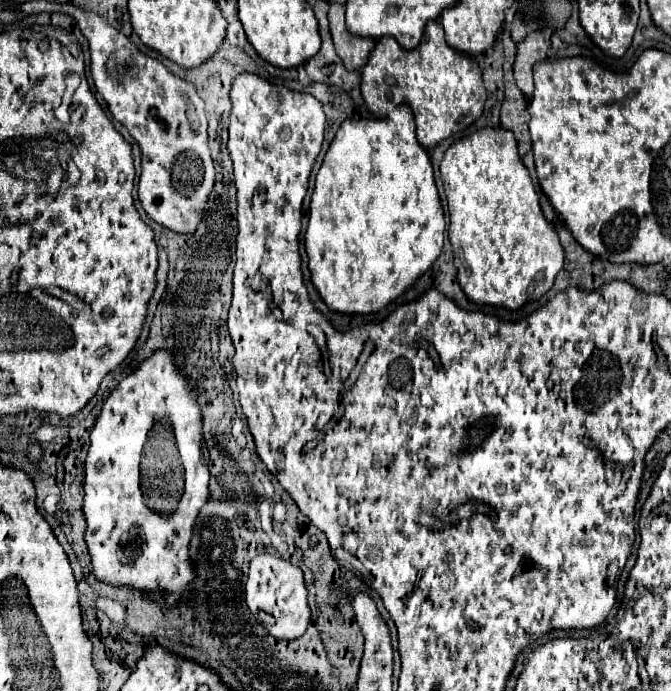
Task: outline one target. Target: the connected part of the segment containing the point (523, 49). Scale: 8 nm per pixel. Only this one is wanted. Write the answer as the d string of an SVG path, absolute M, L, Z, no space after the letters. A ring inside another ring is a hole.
M550 29L534 31L518 45L518 55L516 55L516 63L514 63L514 79L516 79L518 89L528 99L532 97L532 89L534 89L534 85L532 85L532 65L546 59L546 53L548 53L548 47L550 47L550 37L552 37Z

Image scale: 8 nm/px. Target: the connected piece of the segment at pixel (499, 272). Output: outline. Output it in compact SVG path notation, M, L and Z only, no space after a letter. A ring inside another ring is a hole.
M480 129L450 145L440 163L450 213L450 239L458 249L456 279L476 305L520 309L540 299L564 265L564 247L544 219L534 183L508 129Z

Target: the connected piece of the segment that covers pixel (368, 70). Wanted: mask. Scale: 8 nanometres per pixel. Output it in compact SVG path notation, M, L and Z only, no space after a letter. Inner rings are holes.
M430 21L424 39L410 51L402 49L392 37L382 37L362 69L362 97L370 113L378 119L384 119L394 105L406 103L414 113L422 147L434 147L460 131L462 123L464 127L474 123L486 103L478 63L448 47L440 21Z

